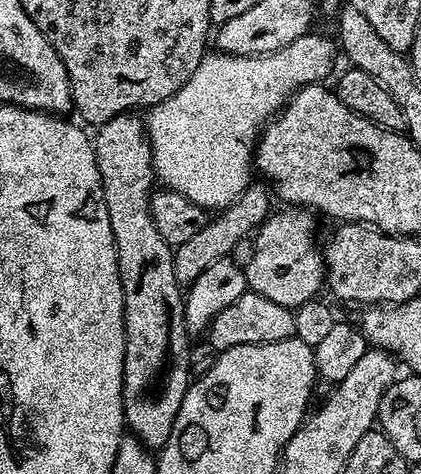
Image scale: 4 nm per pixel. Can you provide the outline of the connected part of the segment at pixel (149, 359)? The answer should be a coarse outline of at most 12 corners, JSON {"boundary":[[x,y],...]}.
{"boundary":[[138,113],[93,134],[123,289],[123,421],[148,450],[192,381]]}

